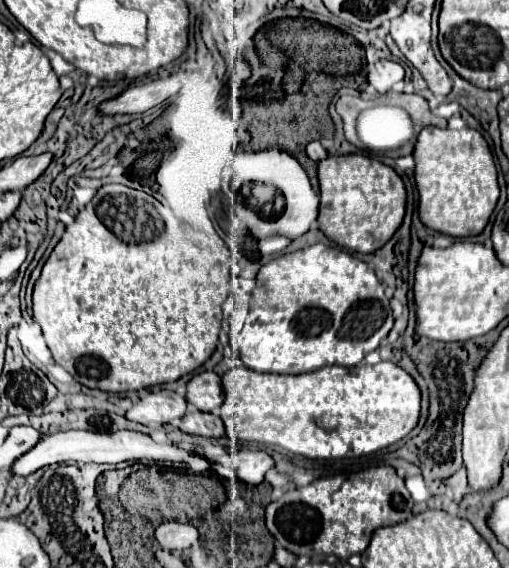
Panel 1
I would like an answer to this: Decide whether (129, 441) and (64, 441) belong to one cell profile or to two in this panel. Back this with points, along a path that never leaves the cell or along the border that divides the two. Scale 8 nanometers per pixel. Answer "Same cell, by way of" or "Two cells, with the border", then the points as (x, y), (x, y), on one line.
Same cell, by way of (108, 446)

